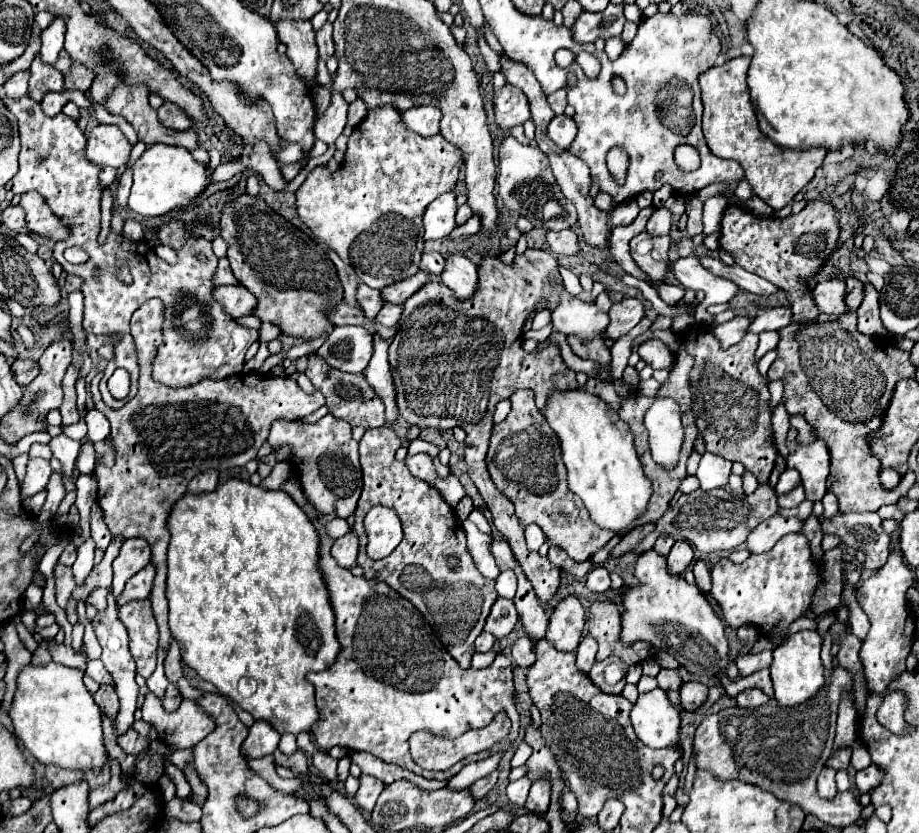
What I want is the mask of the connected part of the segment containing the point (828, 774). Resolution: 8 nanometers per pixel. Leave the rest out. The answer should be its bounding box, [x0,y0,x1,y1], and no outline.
[818,768,838,800]

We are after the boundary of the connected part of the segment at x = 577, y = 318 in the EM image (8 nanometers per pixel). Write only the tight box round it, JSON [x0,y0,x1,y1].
[552,292,608,344]

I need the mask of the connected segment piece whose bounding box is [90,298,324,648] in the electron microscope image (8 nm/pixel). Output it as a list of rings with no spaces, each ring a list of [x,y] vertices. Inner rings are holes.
[[[154,298],[142,304],[132,315],[130,331],[137,349],[138,362],[140,364],[140,377],[138,381],[138,394],[134,400],[130,400],[124,408],[112,410],[102,402],[99,391],[99,383],[103,372],[92,378],[92,400],[94,406],[106,414],[110,420],[110,436],[116,444],[116,462],[112,468],[100,468],[96,470],[98,478],[98,504],[104,514],[106,526],[112,534],[122,534],[124,538],[136,538],[142,536],[150,542],[152,548],[152,564],[156,566],[156,578],[154,588],[150,594],[154,616],[160,628],[160,644],[168,648],[170,642],[170,630],[168,630],[168,600],[166,600],[166,548],[170,540],[168,532],[168,516],[178,498],[184,496],[188,482],[198,476],[198,472],[206,472],[210,468],[214,470],[230,470],[230,468],[242,468],[246,462],[256,458],[258,448],[268,438],[270,424],[274,420],[300,420],[312,412],[316,412],[320,406],[324,406],[324,396],[320,390],[314,394],[306,394],[294,380],[290,378],[274,378],[264,376],[258,372],[240,372],[236,376],[224,378],[224,380],[202,380],[188,388],[170,388],[160,382],[154,382],[152,378],[153,358],[157,348],[163,340],[162,325],[164,324],[164,304]]]

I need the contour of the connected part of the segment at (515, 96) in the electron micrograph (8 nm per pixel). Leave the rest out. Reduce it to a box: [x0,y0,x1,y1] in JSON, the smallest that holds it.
[494,84,530,130]

